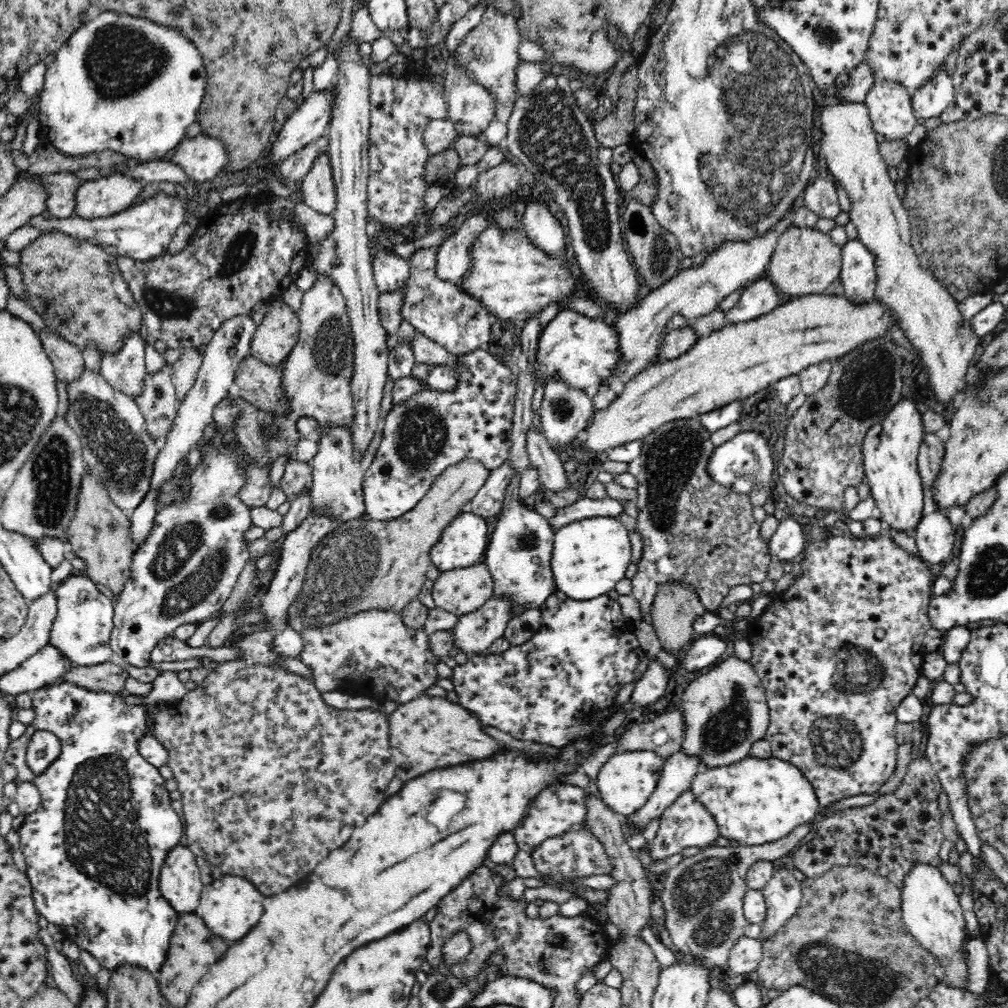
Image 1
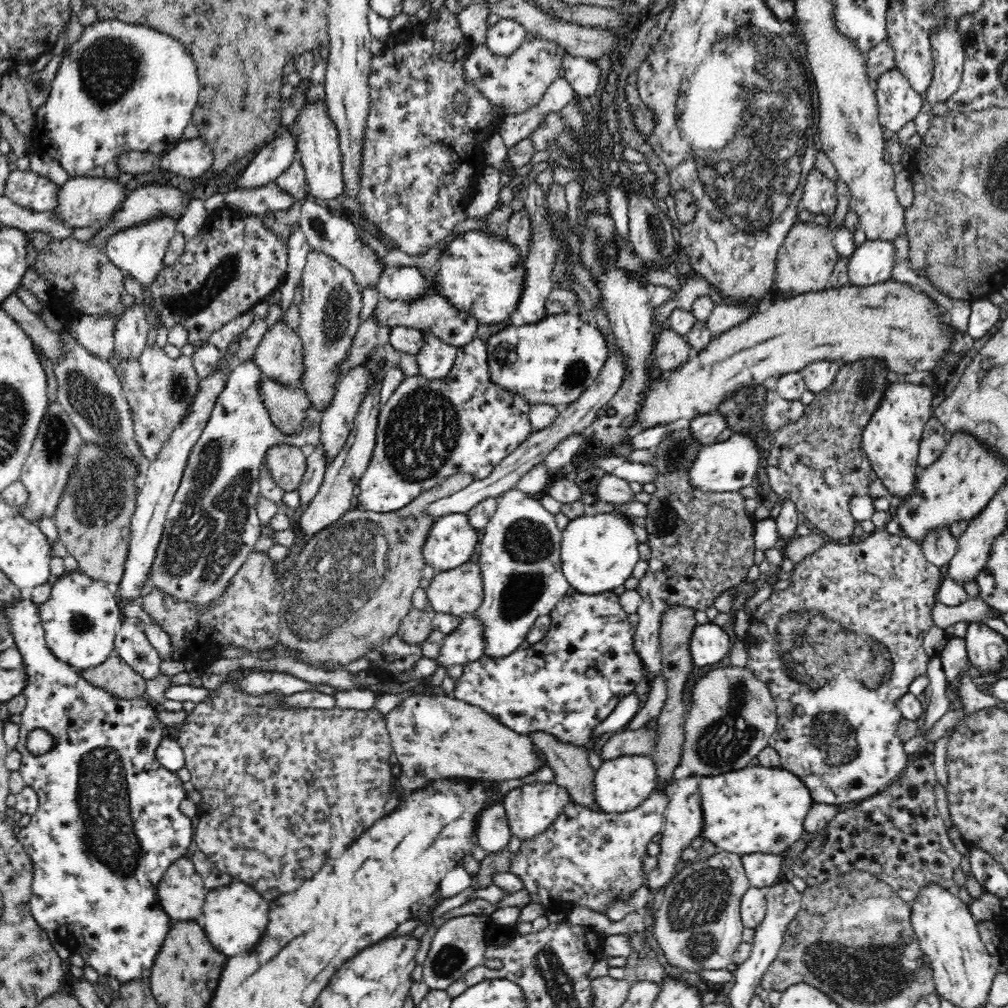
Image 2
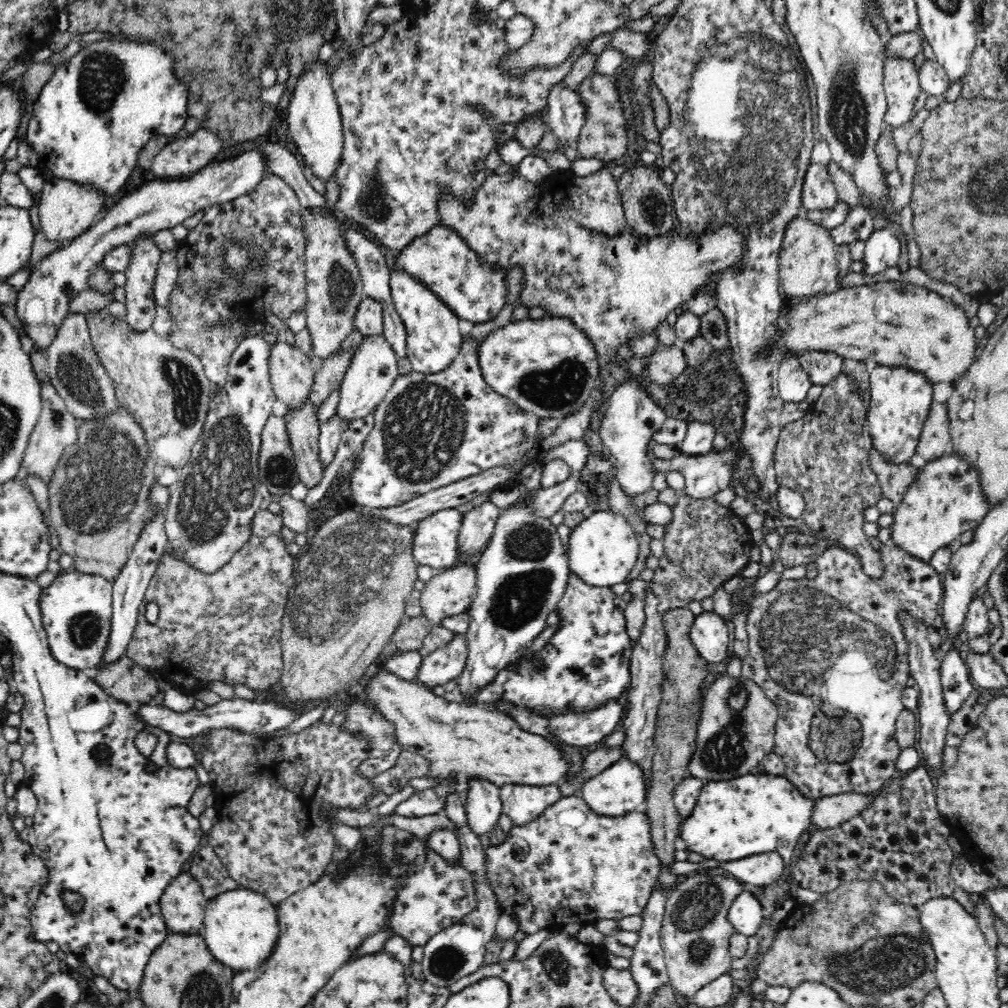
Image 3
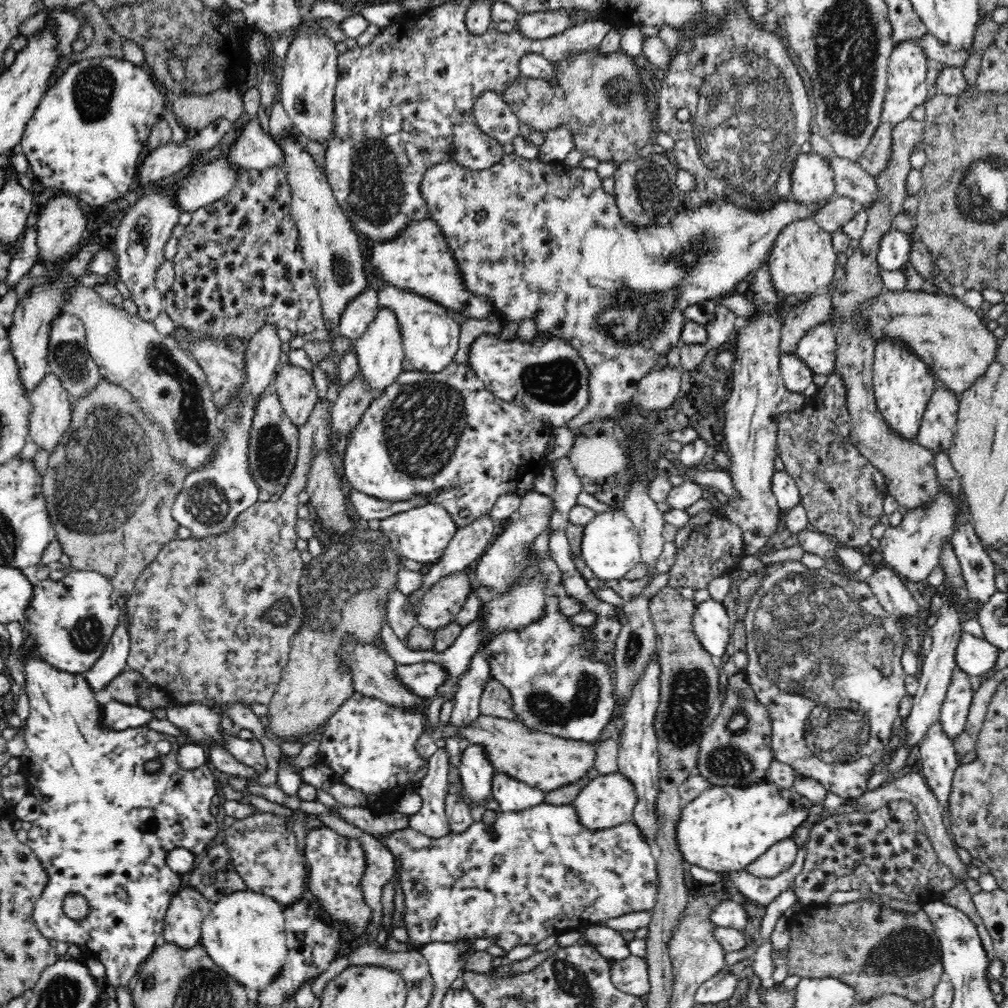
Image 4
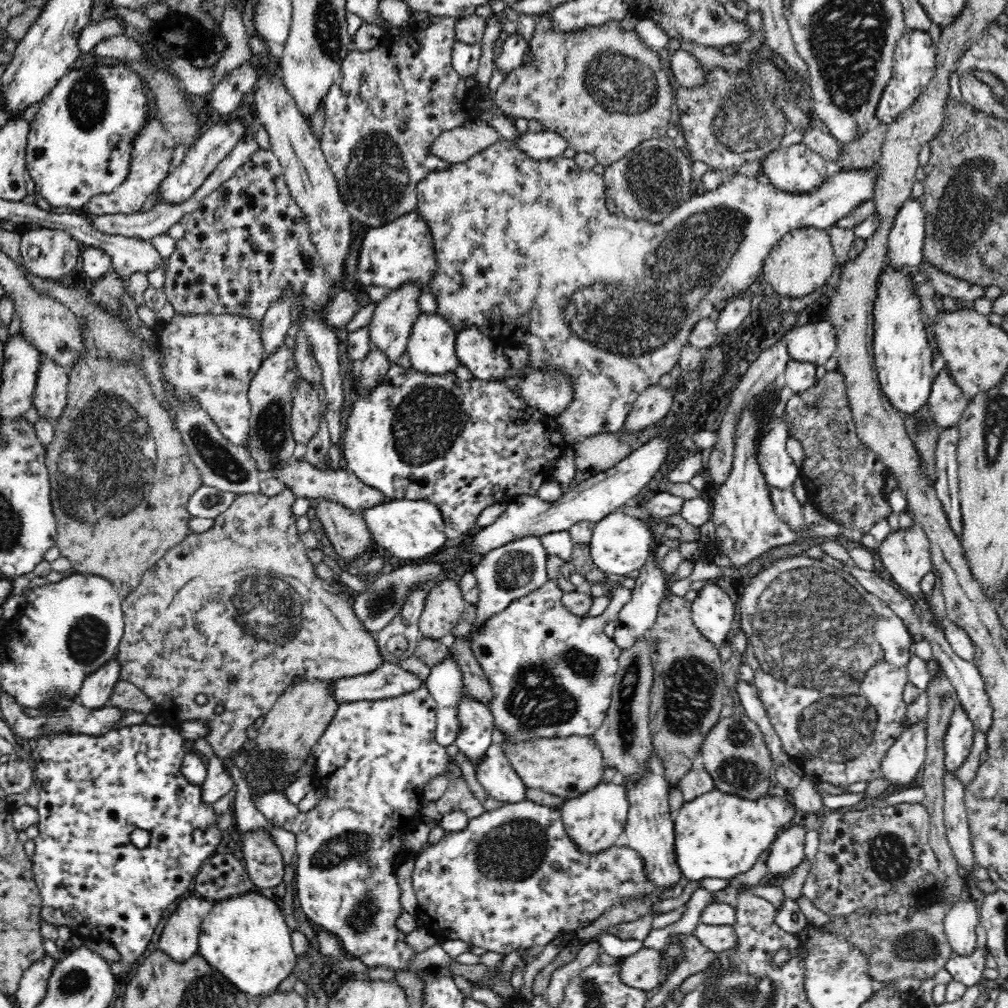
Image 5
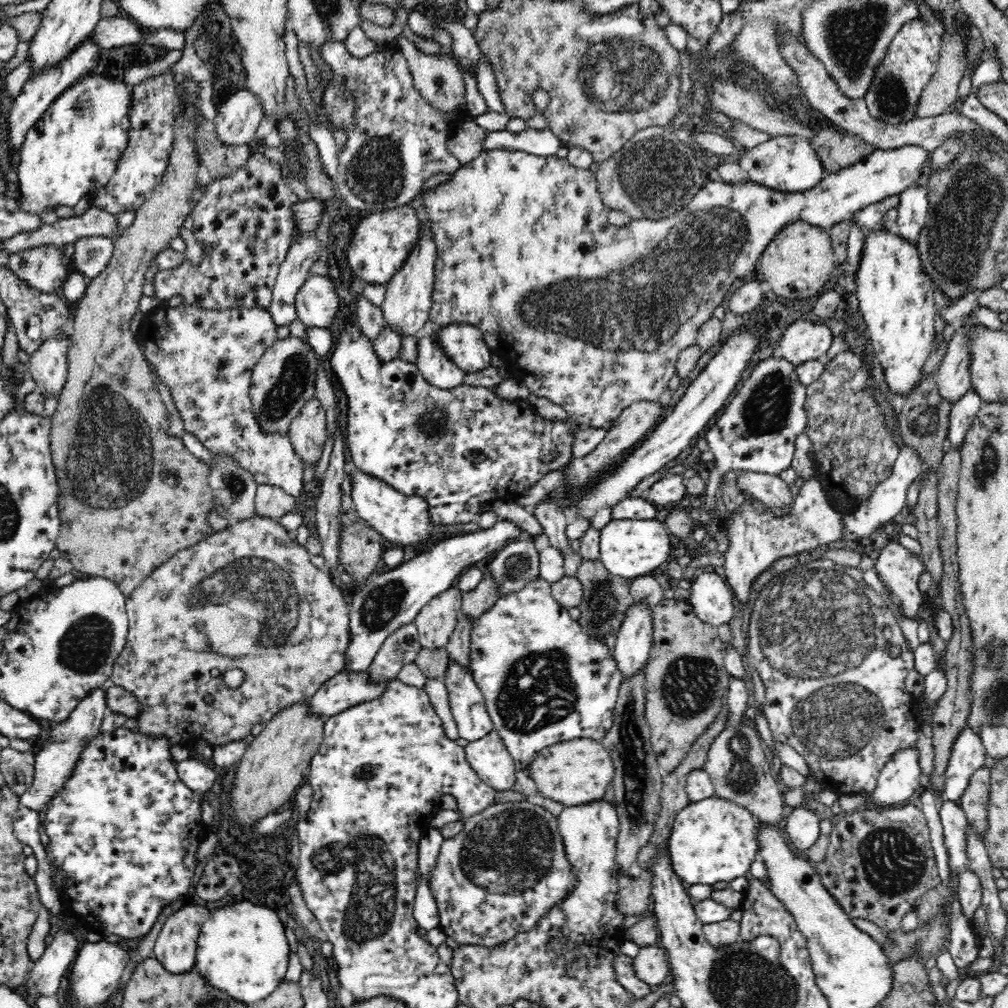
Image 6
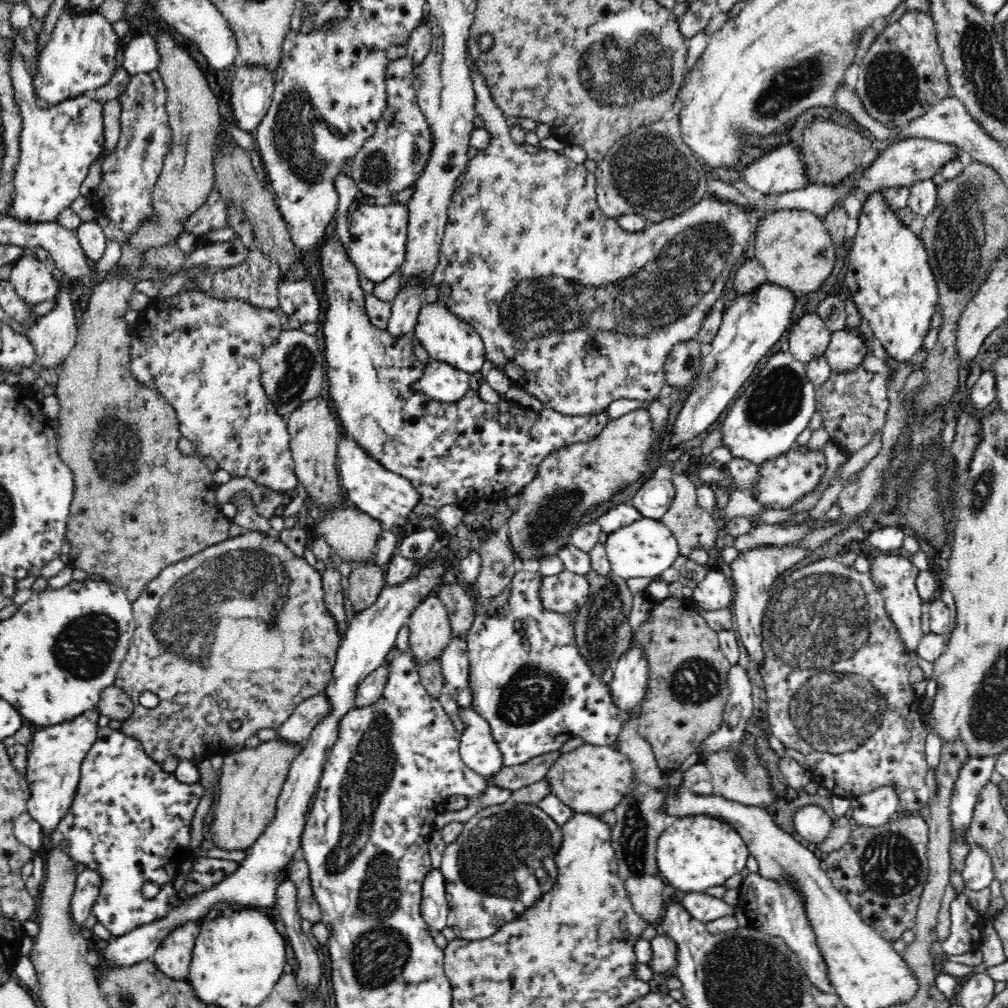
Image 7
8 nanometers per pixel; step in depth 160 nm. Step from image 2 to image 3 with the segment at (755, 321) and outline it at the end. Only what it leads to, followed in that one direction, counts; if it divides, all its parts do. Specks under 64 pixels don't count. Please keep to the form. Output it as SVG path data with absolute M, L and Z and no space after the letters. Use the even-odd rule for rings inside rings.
M902 279L876 281L862 286L838 287L835 292L819 293L802 298L792 306L785 305L778 320L780 326L776 328L772 342L764 344L756 352L756 357L763 359L772 351L778 351L783 357L794 355L796 358L806 351L834 352L843 359L852 358L864 364L872 360L876 366L906 367L922 373L932 384L940 382L954 384L973 364L978 341L966 315L963 309L948 298Z

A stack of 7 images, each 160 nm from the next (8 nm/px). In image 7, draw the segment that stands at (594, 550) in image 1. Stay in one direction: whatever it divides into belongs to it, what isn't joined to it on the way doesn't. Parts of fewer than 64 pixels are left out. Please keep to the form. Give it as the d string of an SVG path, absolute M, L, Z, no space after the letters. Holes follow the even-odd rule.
M642 517L620 530L608 534L604 548L612 573L618 578L655 578L660 576L679 557L678 543L672 531L659 520Z

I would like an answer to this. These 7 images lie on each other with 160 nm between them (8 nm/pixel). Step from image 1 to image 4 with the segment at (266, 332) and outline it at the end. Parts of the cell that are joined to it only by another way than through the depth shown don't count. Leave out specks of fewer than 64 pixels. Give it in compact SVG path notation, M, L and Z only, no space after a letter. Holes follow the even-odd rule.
M291 362L283 363L281 370L276 372L272 389L285 413L298 427L308 420L319 398L311 372Z

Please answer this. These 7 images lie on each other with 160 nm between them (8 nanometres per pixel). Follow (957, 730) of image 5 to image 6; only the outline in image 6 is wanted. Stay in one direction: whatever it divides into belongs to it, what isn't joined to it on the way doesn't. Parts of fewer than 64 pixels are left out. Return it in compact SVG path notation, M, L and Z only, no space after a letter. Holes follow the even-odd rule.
M966 724L958 738L952 744L952 752L948 764L944 768L943 798L958 802L968 786L970 776L980 767L984 767L984 758L987 755L985 746L978 732Z

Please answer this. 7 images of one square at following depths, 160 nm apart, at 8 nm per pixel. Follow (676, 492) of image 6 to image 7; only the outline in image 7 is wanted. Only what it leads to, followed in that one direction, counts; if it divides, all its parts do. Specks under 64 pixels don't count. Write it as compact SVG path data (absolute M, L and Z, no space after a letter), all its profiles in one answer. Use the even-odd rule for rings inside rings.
M652 476L630 498L630 503L644 517L659 520L670 508L675 494L676 487L671 480L661 480Z

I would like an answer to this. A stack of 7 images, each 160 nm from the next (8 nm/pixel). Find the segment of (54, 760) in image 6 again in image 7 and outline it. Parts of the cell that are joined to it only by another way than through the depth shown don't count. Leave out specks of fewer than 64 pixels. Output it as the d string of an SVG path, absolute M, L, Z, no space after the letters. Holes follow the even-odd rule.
M86 710L77 718L69 722L62 722L55 726L44 727L36 732L29 745L27 758L26 780L28 781L27 811L37 820L46 836L56 830L62 814L66 814L72 798L76 796L76 788L80 778L80 770L84 758L96 742L100 710Z

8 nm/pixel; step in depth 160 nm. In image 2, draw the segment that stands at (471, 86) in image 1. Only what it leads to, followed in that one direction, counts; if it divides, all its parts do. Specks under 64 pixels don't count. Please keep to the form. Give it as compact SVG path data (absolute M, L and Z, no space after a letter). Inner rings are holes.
M527 35L518 50L510 56L494 55L486 45L472 44L466 60L462 62L462 79L464 83L474 85L476 91L484 95L493 106L493 112L497 112L502 121L508 116L524 114L537 106L546 89L560 74L562 54L566 53L556 41L536 39L534 35Z

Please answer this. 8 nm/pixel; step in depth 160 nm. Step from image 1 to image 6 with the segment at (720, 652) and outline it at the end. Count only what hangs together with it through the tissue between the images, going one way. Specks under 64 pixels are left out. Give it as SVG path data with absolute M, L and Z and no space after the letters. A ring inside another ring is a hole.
M712 570L699 571L692 581L688 602L702 622L715 629L728 625L734 616L736 595L727 583Z

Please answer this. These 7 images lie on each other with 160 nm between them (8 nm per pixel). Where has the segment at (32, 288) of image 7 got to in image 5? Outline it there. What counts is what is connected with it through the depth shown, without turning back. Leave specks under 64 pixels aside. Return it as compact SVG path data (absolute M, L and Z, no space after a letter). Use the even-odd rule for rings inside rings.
M39 225L24 233L20 244L25 268L36 276L51 280L74 270L79 261L79 250L80 244L70 233Z

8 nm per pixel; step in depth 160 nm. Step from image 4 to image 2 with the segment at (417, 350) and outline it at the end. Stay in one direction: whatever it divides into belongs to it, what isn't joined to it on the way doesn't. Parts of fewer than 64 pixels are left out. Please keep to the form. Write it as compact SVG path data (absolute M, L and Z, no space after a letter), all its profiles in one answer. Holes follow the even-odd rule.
M384 265L376 286L393 302L408 302L426 294L426 279L418 267ZM424 334L422 350L417 354L420 374L428 380L444 380L456 358L456 347Z

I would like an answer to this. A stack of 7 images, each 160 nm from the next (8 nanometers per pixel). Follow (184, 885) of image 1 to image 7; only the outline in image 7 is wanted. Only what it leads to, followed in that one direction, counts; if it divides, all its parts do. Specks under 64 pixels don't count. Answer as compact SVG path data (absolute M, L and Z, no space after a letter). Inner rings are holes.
M188 920L170 930L164 936L156 952L151 956L155 965L168 977L186 980L189 973L195 940L203 920Z

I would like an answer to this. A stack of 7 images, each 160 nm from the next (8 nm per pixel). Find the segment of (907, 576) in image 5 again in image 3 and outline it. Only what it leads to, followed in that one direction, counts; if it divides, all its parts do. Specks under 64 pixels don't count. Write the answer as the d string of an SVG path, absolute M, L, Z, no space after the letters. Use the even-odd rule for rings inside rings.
M951 450L918 470L916 480L906 488L893 513L891 540L902 550L929 562L942 546L949 546L962 532L974 531L989 510L987 496L979 482L979 470Z

